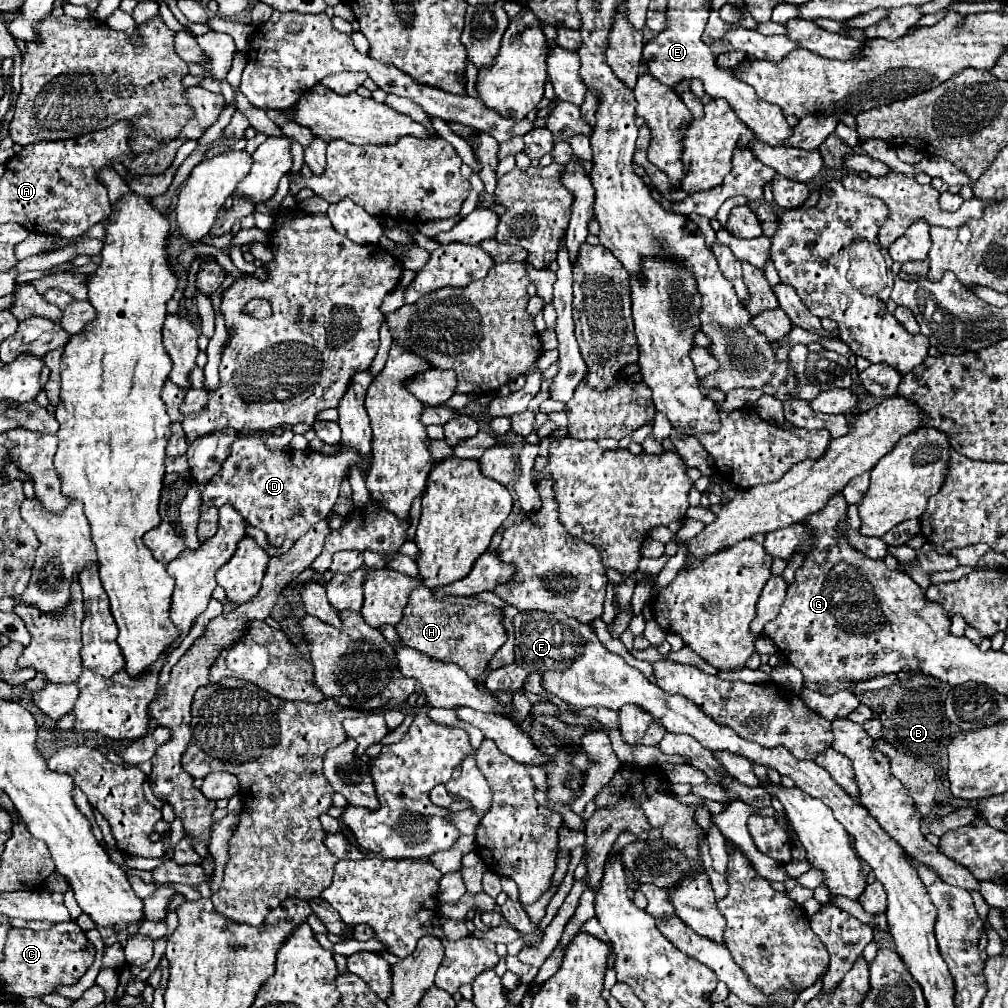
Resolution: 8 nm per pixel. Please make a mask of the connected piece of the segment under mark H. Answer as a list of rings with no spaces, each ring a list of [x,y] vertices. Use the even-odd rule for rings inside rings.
[[[419,586],[411,592],[403,620],[397,624],[397,632],[409,648],[415,648],[421,654],[435,658],[439,662],[453,662],[453,664],[461,666],[469,678],[477,680],[483,674],[489,660],[493,658],[493,654],[507,642],[507,632],[505,632],[501,620],[503,620],[503,612],[499,608],[479,602],[473,596],[445,596],[443,600],[435,600],[433,590]]]

